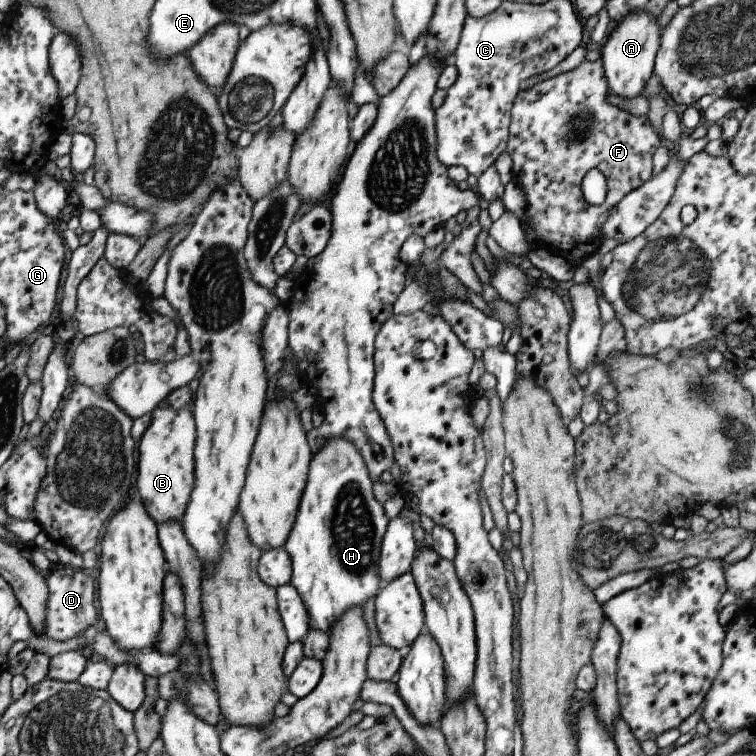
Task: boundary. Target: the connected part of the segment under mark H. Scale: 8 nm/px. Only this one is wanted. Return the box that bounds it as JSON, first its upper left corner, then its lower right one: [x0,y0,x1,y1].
[283,439,388,634]

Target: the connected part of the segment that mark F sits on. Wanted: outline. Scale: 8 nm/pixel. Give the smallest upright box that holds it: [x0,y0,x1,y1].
[505,58,659,270]

